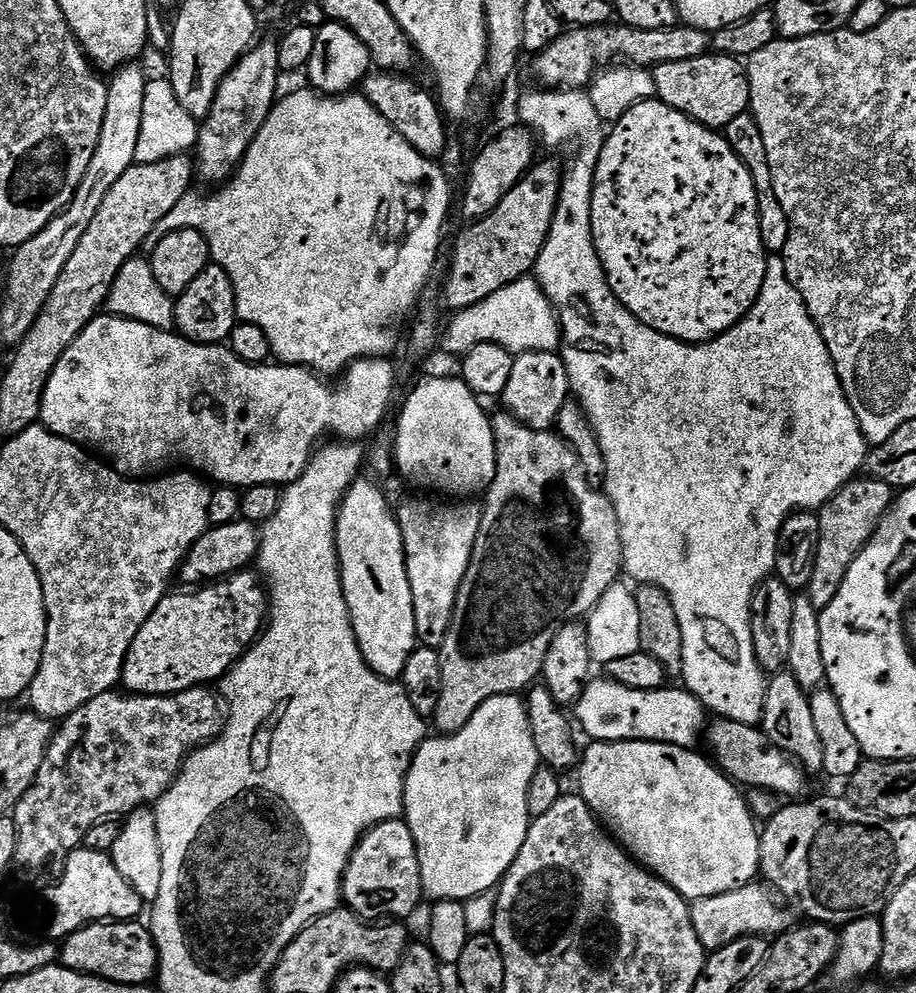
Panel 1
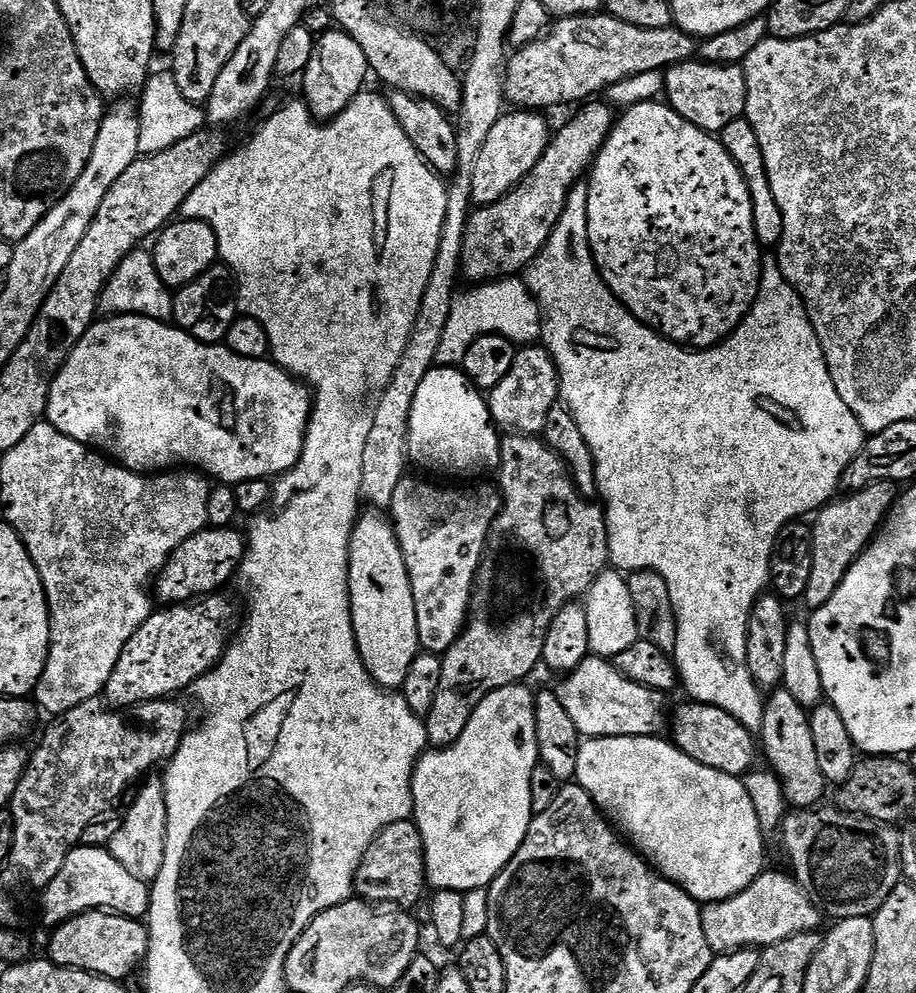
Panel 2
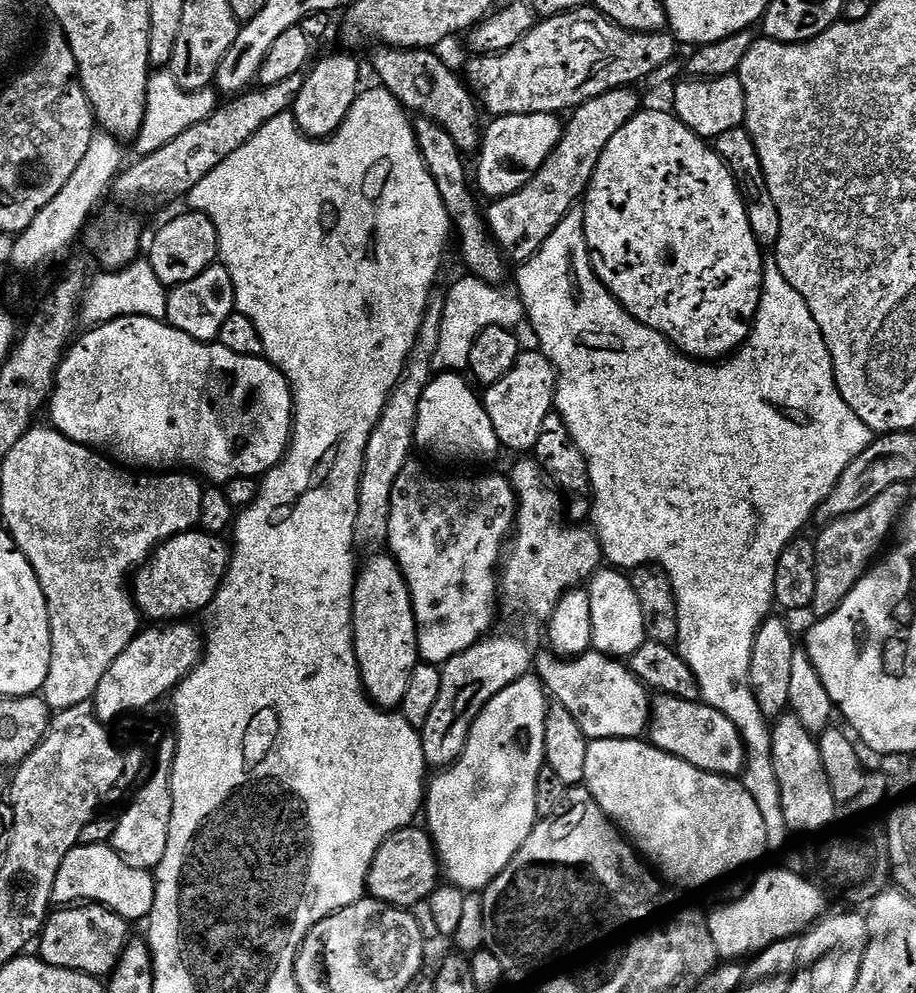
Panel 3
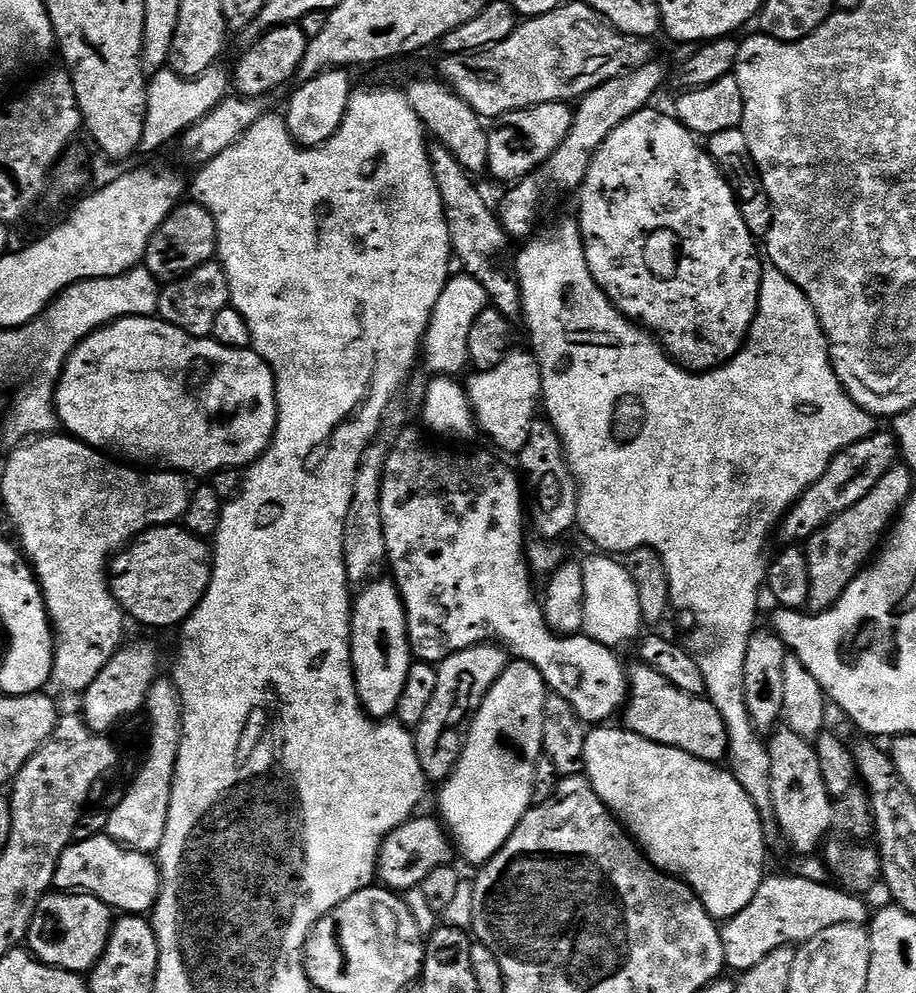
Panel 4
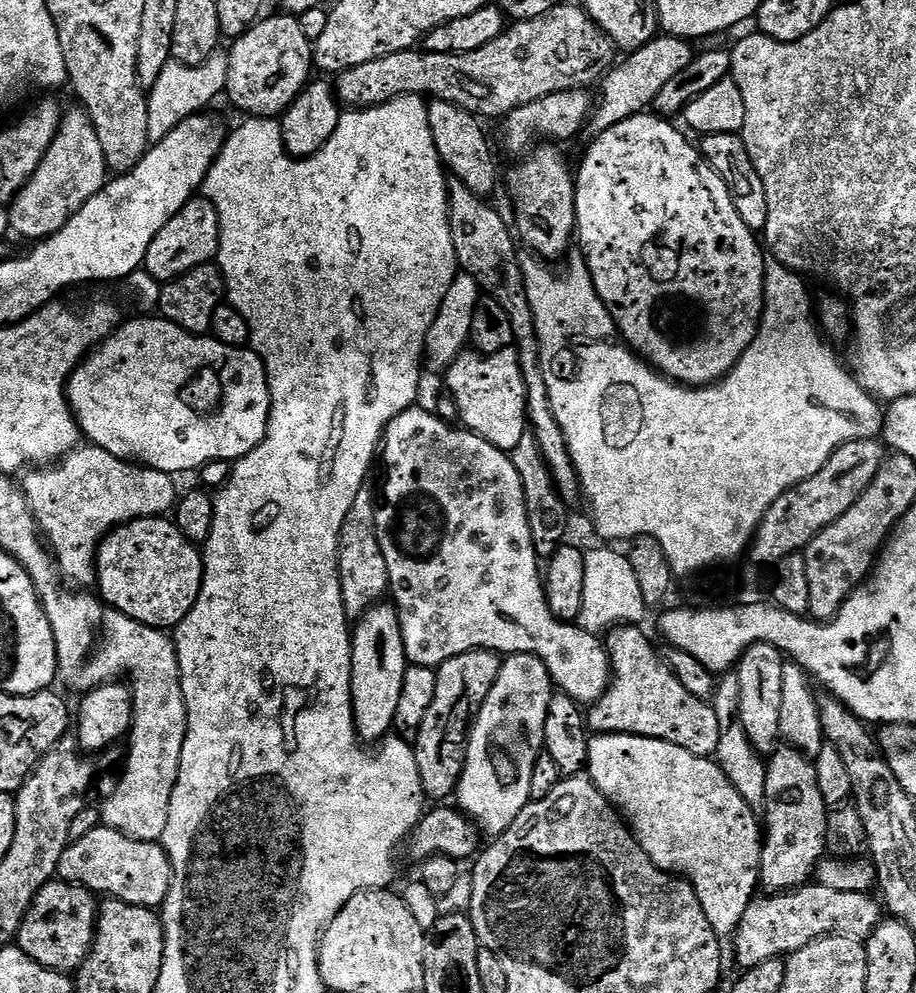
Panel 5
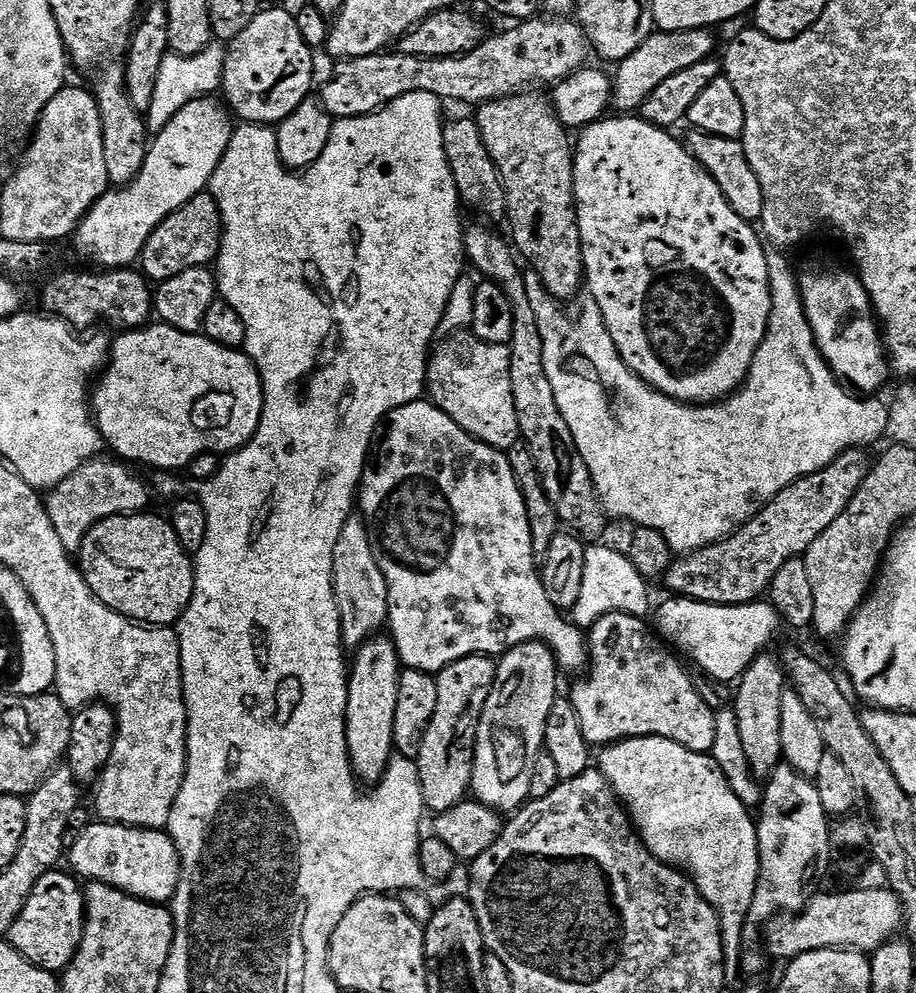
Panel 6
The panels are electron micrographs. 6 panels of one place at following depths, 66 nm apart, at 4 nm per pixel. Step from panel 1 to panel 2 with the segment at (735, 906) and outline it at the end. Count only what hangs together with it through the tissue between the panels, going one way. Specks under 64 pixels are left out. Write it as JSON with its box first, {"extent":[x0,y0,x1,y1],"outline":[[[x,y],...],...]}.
{"extent":[702,870,814,953],"outline":[[[765,870],[753,884],[742,890],[742,894],[703,905],[702,930],[713,953],[733,952],[739,948],[763,950],[800,932],[813,931],[814,905],[808,893],[787,871],[784,872]]]}

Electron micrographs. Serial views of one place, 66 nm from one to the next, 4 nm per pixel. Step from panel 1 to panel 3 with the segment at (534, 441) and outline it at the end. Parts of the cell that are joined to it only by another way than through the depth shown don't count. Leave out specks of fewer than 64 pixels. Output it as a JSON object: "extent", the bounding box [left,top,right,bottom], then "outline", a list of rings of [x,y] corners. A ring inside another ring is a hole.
{"extent":[419,458,601,770],"outline":[[[534,458],[517,460],[520,461],[510,471],[512,489],[516,491],[516,522],[498,565],[498,608],[508,616],[547,618],[551,616],[562,593],[573,586],[583,585],[601,567],[600,540],[591,527],[566,519],[565,501],[538,461]],[[504,632],[501,636],[488,634],[477,644],[460,652],[442,668],[442,690],[438,693],[438,703],[426,726],[419,729],[424,763],[433,769],[442,770],[452,764],[460,755],[468,741],[472,724],[485,706],[506,686],[525,676],[534,664],[534,652],[520,636]]]}

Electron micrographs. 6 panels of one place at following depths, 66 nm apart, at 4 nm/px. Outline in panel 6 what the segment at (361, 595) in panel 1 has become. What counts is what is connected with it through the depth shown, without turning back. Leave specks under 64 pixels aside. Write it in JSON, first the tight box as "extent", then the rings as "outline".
{"extent":[346,634,402,785],"outline":[[[376,634],[355,649],[356,661],[351,661],[348,678],[348,701],[346,702],[346,742],[348,756],[352,759],[352,770],[365,785],[375,785],[388,769],[388,761],[394,755],[392,739],[394,738],[394,714],[398,710],[398,686],[402,665],[396,645],[387,635]]]}

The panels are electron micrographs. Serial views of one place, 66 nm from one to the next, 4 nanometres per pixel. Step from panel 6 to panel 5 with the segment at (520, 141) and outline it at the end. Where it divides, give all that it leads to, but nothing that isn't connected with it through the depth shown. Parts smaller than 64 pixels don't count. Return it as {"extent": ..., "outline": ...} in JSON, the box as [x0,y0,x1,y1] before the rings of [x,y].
{"extent":[508,147,576,262],"outline":[[[537,147],[531,154],[523,157],[523,160],[525,159],[524,164],[509,170],[508,192],[512,195],[513,202],[516,203],[516,224],[514,220],[514,228],[523,247],[525,244],[528,247],[525,249],[529,253],[535,254],[545,261],[556,262],[552,260],[558,259],[571,244],[572,247],[574,244],[574,237],[576,236],[576,182],[573,169],[571,167],[568,169],[563,154],[556,149],[559,147],[544,147],[548,148]]]}

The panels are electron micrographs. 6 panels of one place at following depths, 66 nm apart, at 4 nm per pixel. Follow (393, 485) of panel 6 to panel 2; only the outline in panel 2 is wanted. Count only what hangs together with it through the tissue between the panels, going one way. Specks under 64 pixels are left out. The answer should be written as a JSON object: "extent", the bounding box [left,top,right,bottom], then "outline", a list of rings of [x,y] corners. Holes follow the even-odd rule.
{"extent":[390,475,666,738],"outline":[[[405,475],[394,490],[390,520],[406,562],[418,614],[418,638],[425,652],[443,654],[464,631],[472,585],[488,546],[488,532],[500,513],[500,493],[488,484],[476,484],[465,492],[439,488],[428,480]],[[589,655],[588,659],[580,663],[580,665],[578,665],[575,670],[567,673],[567,675],[565,675],[561,680],[564,681],[561,682],[560,688],[558,687],[560,701],[562,702],[562,706],[566,706],[566,714],[570,714],[570,718],[574,718],[574,726],[580,731],[581,737],[595,738],[597,736],[655,736],[661,731],[659,728],[662,727],[663,724],[665,727],[666,716],[663,716],[663,714],[660,713],[660,707],[663,706],[665,697],[652,692],[648,688],[643,688],[634,682],[630,682],[624,677],[623,674],[621,674],[621,672],[619,672],[619,670],[617,670],[615,666],[613,666],[611,659]]]}

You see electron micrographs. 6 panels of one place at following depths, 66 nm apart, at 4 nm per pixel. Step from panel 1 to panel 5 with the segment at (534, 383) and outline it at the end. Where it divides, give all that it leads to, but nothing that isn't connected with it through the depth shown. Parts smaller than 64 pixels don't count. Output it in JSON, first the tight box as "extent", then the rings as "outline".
{"extent":[446,347,529,453],"outline":[[[515,347],[498,350],[493,356],[482,356],[475,350],[465,350],[446,369],[448,392],[456,405],[458,420],[468,431],[486,438],[496,448],[512,453],[522,434],[529,431],[528,388],[522,378],[520,355]]]}

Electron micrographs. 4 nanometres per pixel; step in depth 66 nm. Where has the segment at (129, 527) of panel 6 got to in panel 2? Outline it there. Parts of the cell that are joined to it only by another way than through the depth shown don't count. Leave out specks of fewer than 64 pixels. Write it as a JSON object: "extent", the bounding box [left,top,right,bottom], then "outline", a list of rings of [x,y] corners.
{"extent":[154,527,246,605],"outline":[[[235,527],[213,528],[186,538],[182,546],[166,562],[154,581],[154,596],[161,605],[187,604],[195,601],[195,596],[211,597],[221,591],[220,587],[228,579],[235,577],[240,571],[240,563],[244,560],[246,536],[243,531],[236,532]]]}

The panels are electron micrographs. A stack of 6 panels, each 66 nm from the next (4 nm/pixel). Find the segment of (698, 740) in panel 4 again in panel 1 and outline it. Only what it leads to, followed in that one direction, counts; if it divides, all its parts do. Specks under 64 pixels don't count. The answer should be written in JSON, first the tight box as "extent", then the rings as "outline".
{"extent":[706,718,808,798],"outline":[[[723,718],[709,723],[706,728],[706,744],[712,747],[711,759],[717,768],[737,785],[748,790],[771,790],[777,797],[800,798],[808,788],[806,773],[793,757],[784,755],[778,746],[770,742],[770,738],[754,724],[743,724]]]}

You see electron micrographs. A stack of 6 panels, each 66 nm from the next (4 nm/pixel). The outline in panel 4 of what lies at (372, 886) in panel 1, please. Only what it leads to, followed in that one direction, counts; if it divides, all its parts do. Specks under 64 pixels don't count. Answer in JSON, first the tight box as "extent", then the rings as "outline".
{"extent":[376,814,454,894],"outline":[[[417,814],[402,826],[395,828],[384,839],[380,857],[376,860],[376,874],[383,887],[391,888],[397,894],[408,894],[411,888],[412,891],[419,889],[428,875],[434,874],[436,868],[453,863],[454,841],[449,829],[435,815],[433,816]]]}

